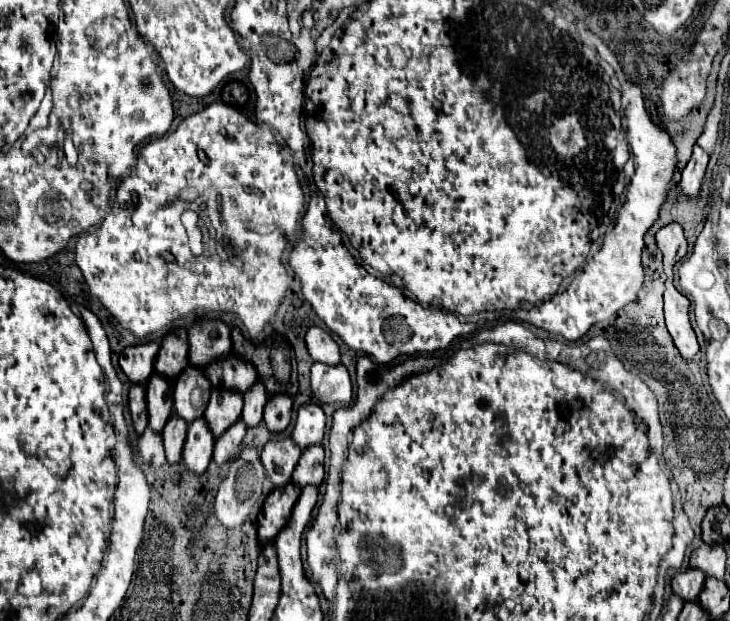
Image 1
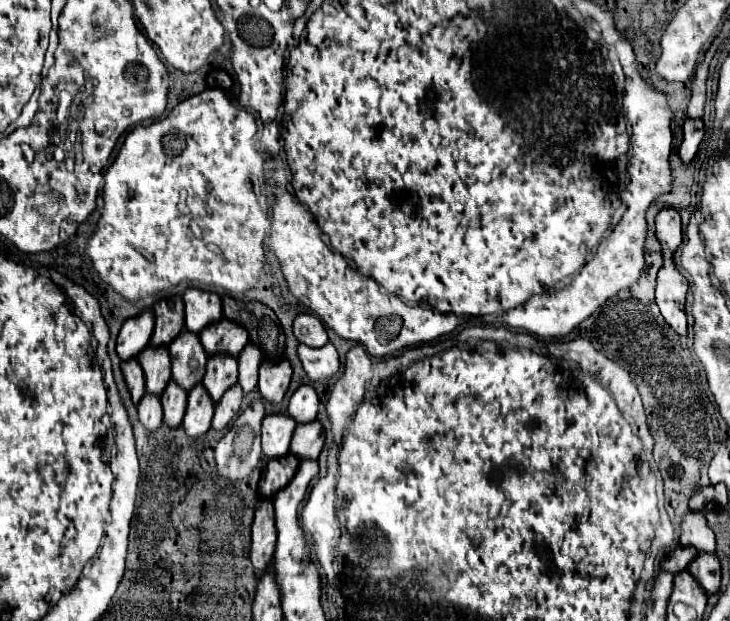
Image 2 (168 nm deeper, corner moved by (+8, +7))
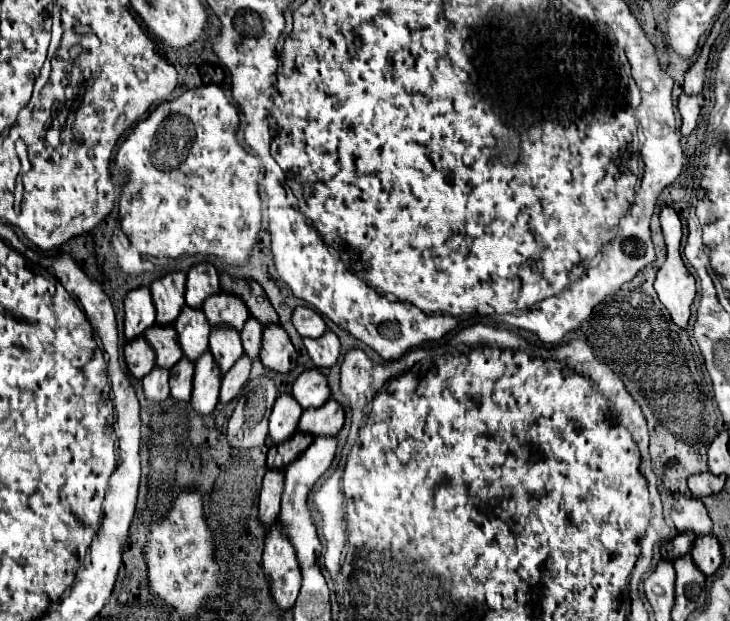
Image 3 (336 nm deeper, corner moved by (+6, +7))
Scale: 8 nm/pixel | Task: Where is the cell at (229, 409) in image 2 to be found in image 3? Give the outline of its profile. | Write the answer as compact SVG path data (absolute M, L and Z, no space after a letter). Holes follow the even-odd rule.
M242 355L242 359L238 359L232 369L228 371L228 375L222 377L222 389L220 389L220 401L226 405L230 403L240 389L244 387L244 383L248 381L248 373L250 373L250 365L252 361L248 359L248 355Z

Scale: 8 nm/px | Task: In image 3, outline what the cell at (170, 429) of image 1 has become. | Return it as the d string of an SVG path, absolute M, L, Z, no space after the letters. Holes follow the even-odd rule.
M180 359L176 367L170 369L170 389L172 399L176 401L190 401L192 393L192 375L194 375L194 363L188 363L188 359Z

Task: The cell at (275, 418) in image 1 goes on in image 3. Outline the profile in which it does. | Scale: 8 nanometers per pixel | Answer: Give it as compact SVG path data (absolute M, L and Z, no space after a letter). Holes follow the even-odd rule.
M264 327L262 331L262 347L260 347L260 361L268 371L276 371L286 375L296 363L296 351L290 343L288 333L276 327Z

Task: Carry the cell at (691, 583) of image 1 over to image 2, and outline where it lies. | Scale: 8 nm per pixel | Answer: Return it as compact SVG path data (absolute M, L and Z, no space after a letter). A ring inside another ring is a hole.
M676 547L662 559L660 567L662 571L668 571L668 573L682 573L688 569L688 565L694 561L696 555L698 551L694 551L694 547Z

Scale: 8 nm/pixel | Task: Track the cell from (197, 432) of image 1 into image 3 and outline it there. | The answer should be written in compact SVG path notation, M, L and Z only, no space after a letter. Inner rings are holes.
M206 351L194 367L194 389L192 389L192 407L200 415L208 415L214 411L218 403L218 391L220 391L220 367L216 367L216 361L212 359L212 353Z

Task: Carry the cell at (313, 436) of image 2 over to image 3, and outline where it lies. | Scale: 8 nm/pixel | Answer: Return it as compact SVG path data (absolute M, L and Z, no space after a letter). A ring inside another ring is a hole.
M332 397L324 407L310 407L302 413L298 429L312 435L336 435L344 425L344 407Z

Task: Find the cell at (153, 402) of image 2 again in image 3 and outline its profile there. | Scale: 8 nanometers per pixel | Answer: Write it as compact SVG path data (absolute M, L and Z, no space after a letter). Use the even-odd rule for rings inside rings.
M154 367L154 369L142 379L146 399L150 399L150 401L154 401L154 403L162 403L164 399L168 399L168 395L170 395L168 377L170 377L170 369L164 371L164 367Z

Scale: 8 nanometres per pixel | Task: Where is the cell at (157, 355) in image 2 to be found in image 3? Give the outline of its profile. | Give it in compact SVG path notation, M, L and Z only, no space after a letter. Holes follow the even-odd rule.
M150 327L148 333L144 333L148 343L156 351L156 365L158 367L174 367L182 359L180 343L176 339L176 329L174 327Z

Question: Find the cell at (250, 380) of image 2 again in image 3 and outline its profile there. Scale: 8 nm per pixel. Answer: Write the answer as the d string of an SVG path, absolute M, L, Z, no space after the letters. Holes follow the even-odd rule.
M248 317L248 323L244 323L244 331L240 331L242 337L242 345L244 351L250 355L250 359L258 359L258 351L260 351L260 343L262 343L262 327L260 323L256 323L256 319Z

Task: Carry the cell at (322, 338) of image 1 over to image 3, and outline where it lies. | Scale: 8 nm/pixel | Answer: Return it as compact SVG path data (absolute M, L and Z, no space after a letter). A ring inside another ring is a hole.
M296 307L292 313L292 323L302 337L316 339L316 337L324 335L324 331L326 331L326 323L320 317L320 313L316 313L310 307Z

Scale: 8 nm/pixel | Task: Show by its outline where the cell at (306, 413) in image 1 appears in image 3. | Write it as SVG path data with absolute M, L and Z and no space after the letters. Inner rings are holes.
M308 369L294 381L292 395L302 409L320 407L330 399L330 385L318 369Z

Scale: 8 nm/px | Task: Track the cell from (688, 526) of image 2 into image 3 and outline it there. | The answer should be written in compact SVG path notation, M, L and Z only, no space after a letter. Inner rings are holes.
M680 497L672 505L672 521L680 533L692 529L696 535L712 533L712 521L708 517L706 505L696 497Z

